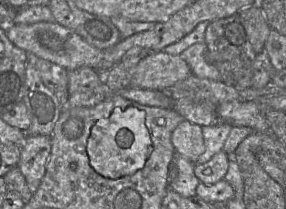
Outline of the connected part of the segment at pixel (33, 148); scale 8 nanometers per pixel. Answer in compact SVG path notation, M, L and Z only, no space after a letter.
M47 135L27 136L21 145L18 168L34 192L45 175L51 147L51 136Z

